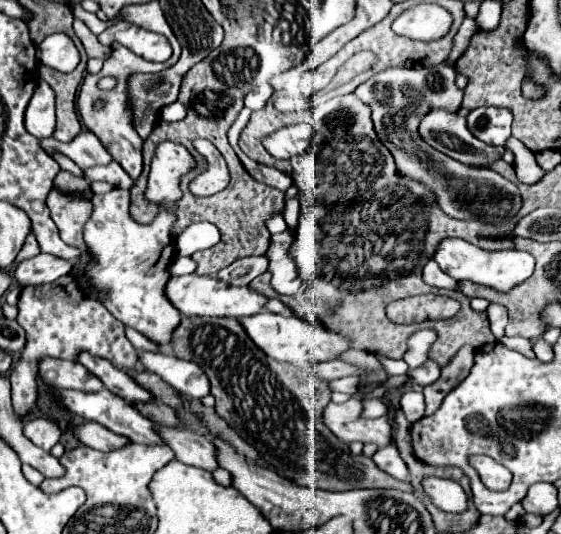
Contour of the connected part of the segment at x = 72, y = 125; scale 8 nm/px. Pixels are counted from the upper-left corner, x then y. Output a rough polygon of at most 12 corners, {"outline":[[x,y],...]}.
{"outline":[[82,43],[76,71],[62,73],[44,65],[38,77],[56,93],[56,139],[74,139],[82,131],[76,91],[88,57]]}

